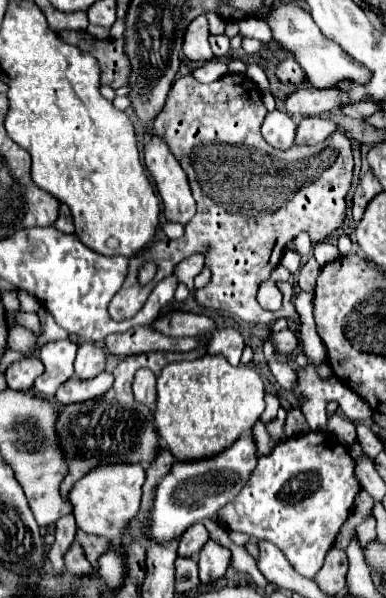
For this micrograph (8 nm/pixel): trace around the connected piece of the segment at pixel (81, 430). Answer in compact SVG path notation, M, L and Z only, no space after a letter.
M153 352L153 354L139 354L129 356L117 364L113 370L115 382L111 390L107 390L103 396L93 398L89 402L77 402L77 404L59 404L59 416L57 416L57 442L61 446L65 464L69 466L63 482L61 482L61 496L67 498L69 490L77 480L81 480L89 470L103 466L103 464L143 464L147 466L157 456L157 450L161 450L159 436L153 430L153 414L147 406L135 402L131 392L133 376L143 366L150 368L155 375L179 358L177 352Z

